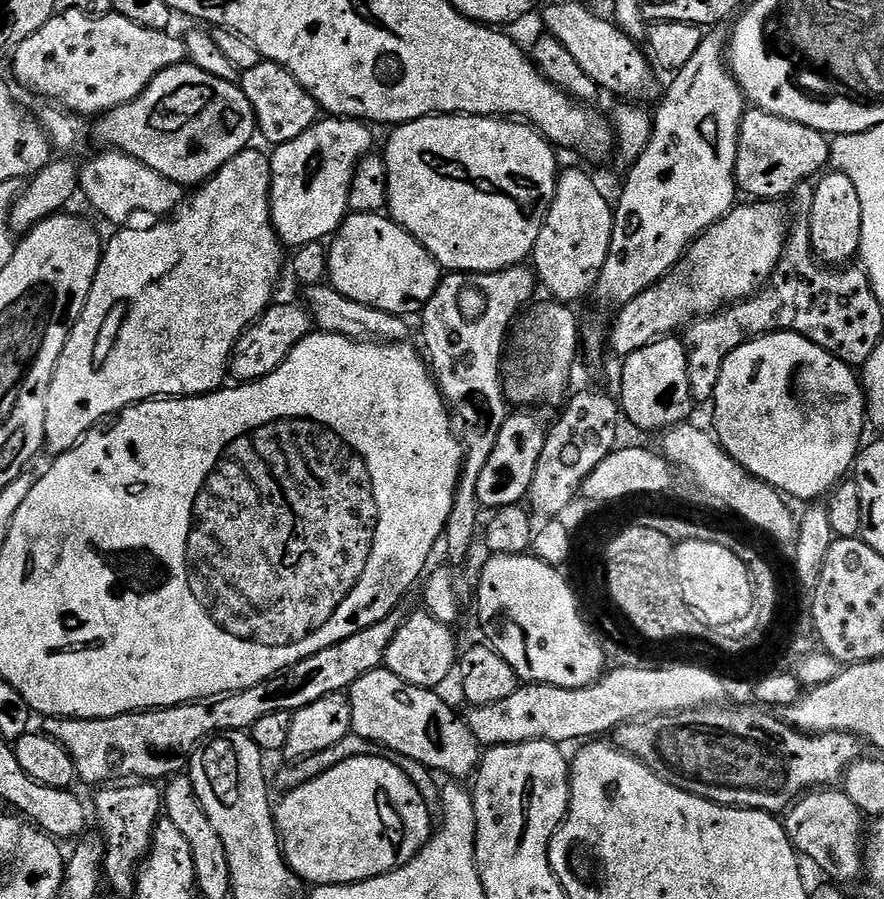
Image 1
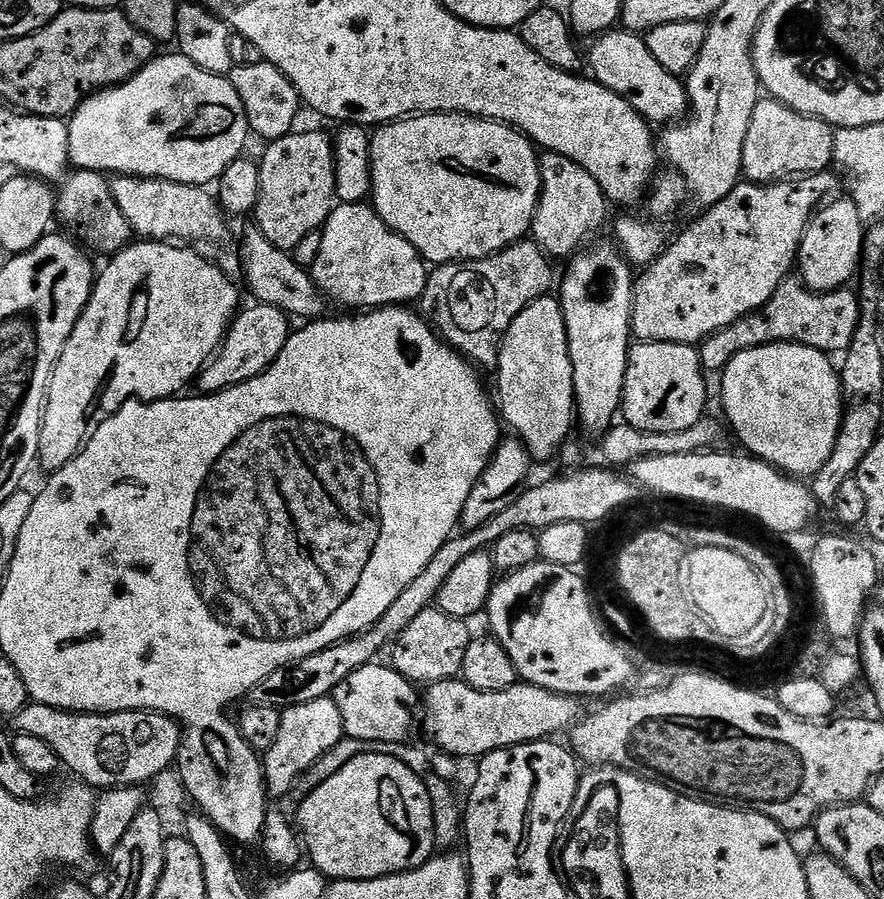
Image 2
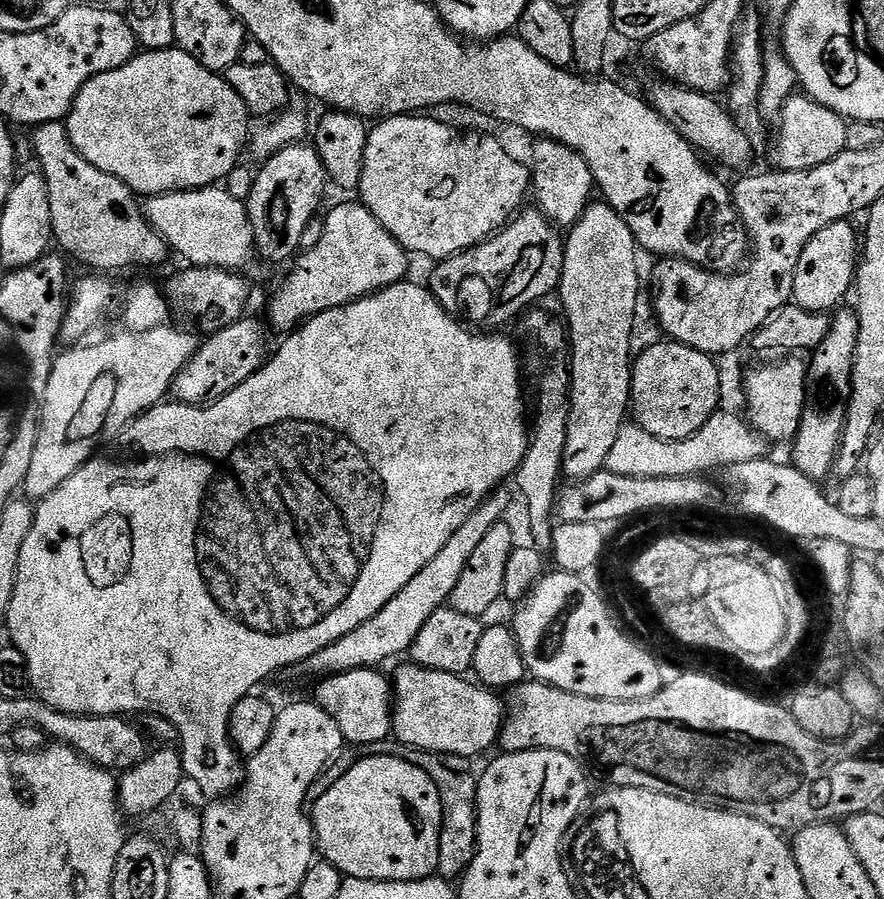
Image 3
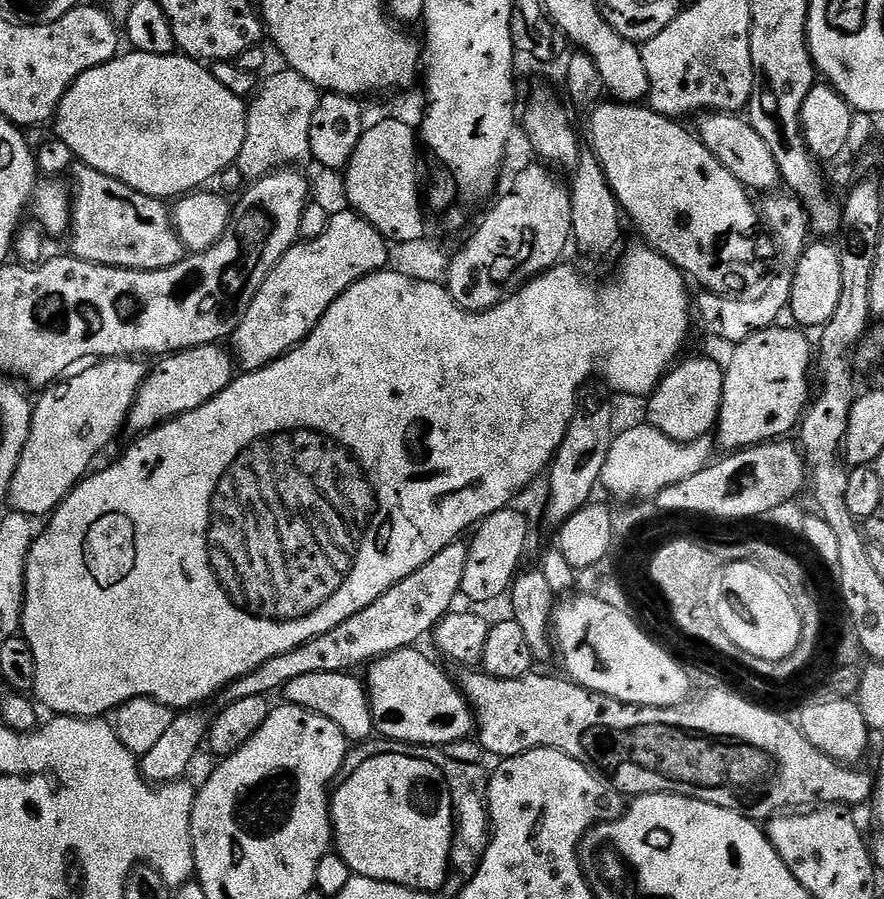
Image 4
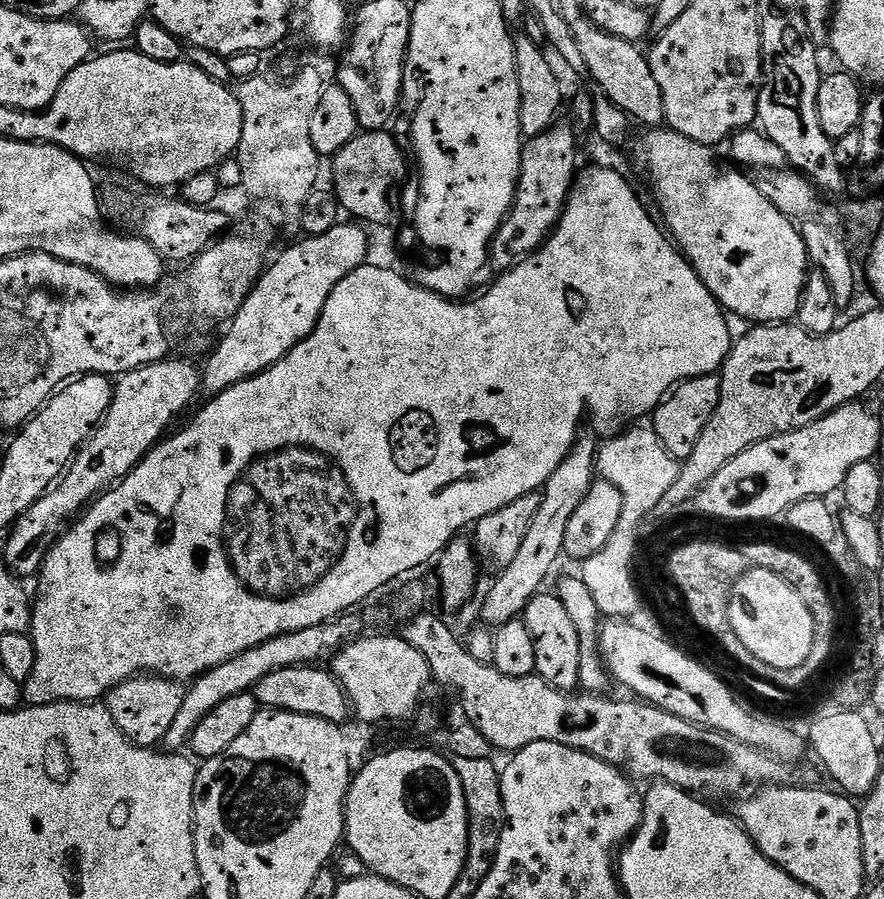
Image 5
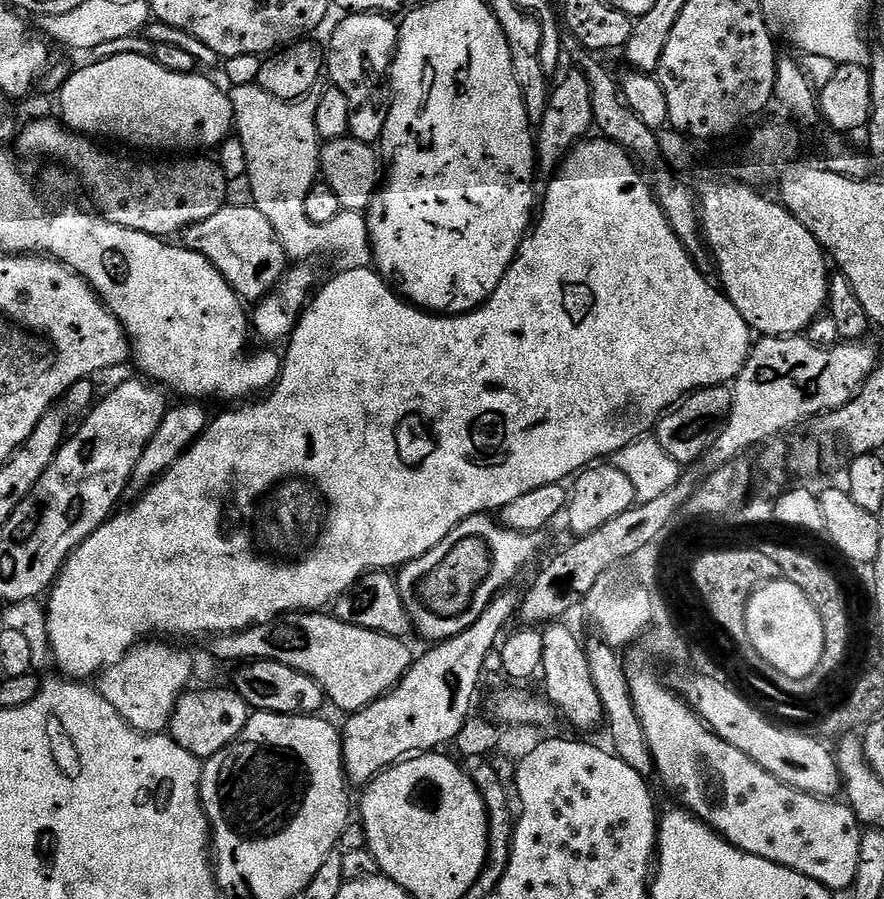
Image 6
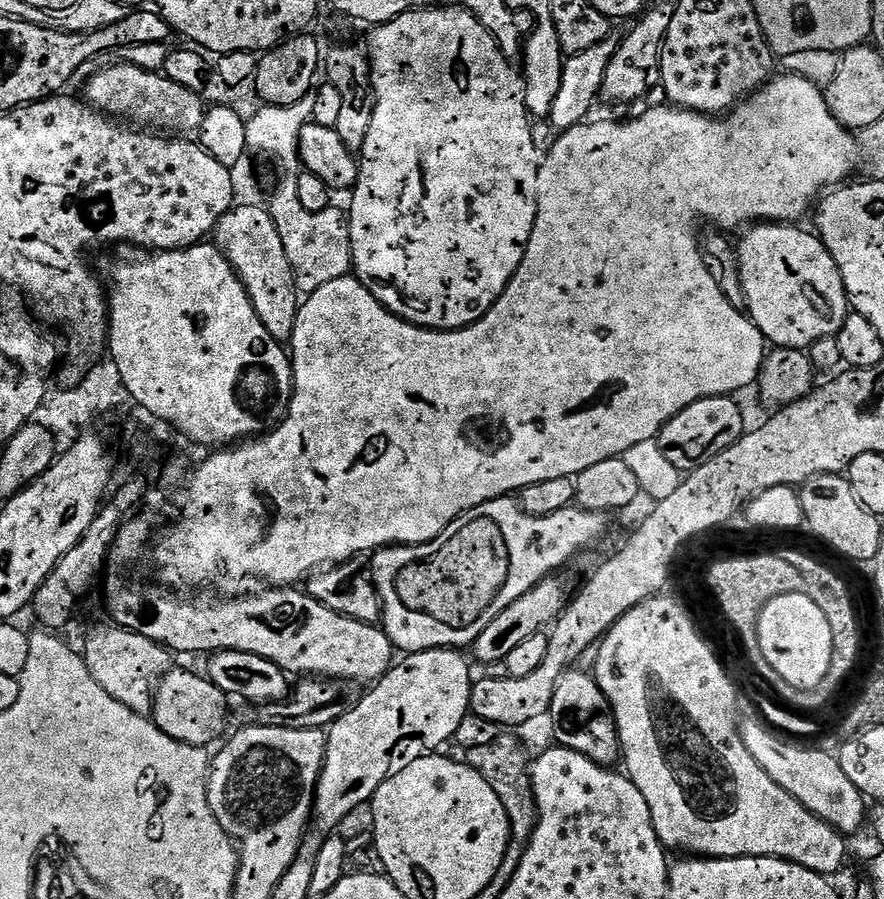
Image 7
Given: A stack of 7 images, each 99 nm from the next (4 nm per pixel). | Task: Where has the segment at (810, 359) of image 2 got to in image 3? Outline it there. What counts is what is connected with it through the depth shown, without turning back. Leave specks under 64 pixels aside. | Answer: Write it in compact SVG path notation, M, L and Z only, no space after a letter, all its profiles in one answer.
M800 358L780 359L784 360L754 369L744 380L744 396L748 399L746 419L769 442L791 441L804 417L804 406L808 403L808 370L805 361Z

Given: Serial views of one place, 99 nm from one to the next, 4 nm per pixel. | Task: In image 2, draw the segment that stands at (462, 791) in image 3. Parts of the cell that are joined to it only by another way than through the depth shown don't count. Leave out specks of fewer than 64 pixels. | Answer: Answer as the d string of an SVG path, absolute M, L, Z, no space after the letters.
M345 738L338 742L338 746L334 746L326 754L322 754L322 758L318 758L318 762L314 762L310 766L310 770L306 770L292 784L290 793L293 801L299 802L304 800L310 794L314 794L314 790L318 790L318 786L322 786L322 782L326 782L326 778L330 778L334 774L338 774L338 770L342 770L342 766L346 766L346 762L350 762L354 758L358 758L362 754L386 754L398 758L398 762L402 762L406 766L410 766L410 770L414 770L414 774L418 774L418 778L426 786L426 790L430 794L430 806L434 810L434 838L436 839L437 849L452 850L456 843L461 843L464 834L464 808L462 800L458 795L457 789L450 783L446 782L446 778L441 778L434 767L433 757L428 757L428 752L424 748L419 748L413 742L405 742L403 744L391 744L390 742L366 742L365 740L354 740Z

